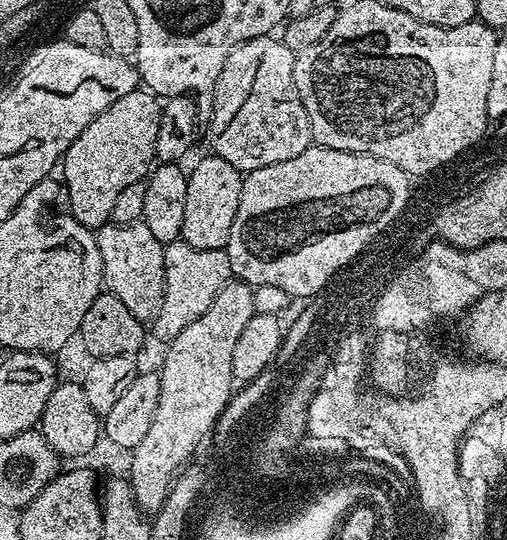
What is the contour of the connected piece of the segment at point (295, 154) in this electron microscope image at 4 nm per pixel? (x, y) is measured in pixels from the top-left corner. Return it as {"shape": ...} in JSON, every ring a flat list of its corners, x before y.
{"shape":[[285,43,280,53,274,53,270,59,262,59,256,67,258,79,250,81,250,101,246,107,238,105,244,109,244,113,238,119,214,117,215,127,220,128,220,134,216,137,215,156,230,163,230,167,234,167,242,175,268,175,273,171,295,166,296,159,304,156,307,158,308,148,313,148,314,138,310,119,306,115,298,81,296,85,296,64,290,45]]}

